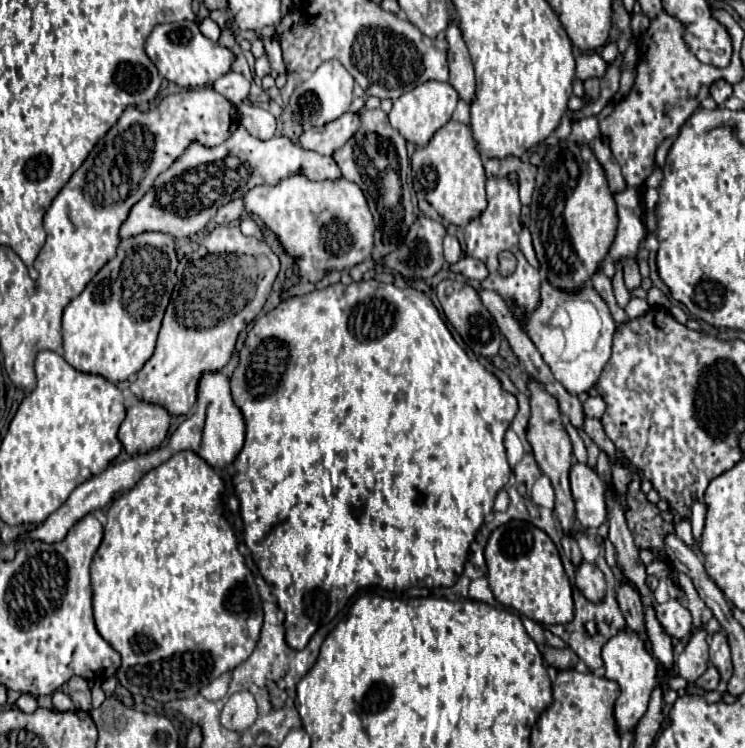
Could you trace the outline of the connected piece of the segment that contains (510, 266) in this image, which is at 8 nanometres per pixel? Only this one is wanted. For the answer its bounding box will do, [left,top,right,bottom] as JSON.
[499,250,515,276]

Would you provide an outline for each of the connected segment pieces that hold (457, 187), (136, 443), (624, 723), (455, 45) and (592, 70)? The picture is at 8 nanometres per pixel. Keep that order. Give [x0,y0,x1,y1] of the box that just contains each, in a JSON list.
[[411,120,487,228],[117,400,171,456],[601,628,659,732],[445,20,475,104],[577,52,607,82]]

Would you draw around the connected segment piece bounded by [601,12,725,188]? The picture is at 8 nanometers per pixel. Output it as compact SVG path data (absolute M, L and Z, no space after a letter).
M665 12L651 20L649 30L639 36L637 52L637 74L629 96L617 102L613 112L601 122L601 134L609 138L609 146L623 170L623 178L627 186L633 188L643 184L651 174L657 146L665 138L677 136L683 122L699 108L701 100L709 96L709 86L717 78L725 78L723 68L703 64L689 54L681 36L681 22Z

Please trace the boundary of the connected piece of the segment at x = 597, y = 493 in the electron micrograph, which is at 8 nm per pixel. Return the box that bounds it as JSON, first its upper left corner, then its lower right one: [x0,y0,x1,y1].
[569,464,607,530]

